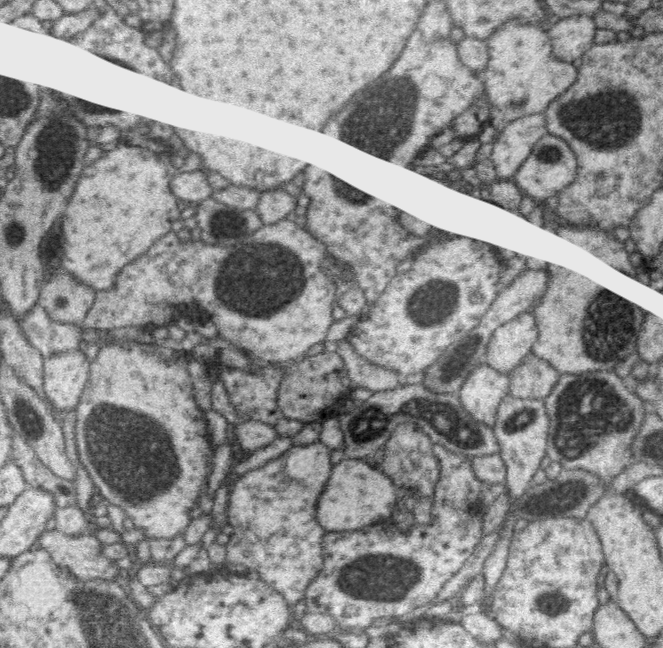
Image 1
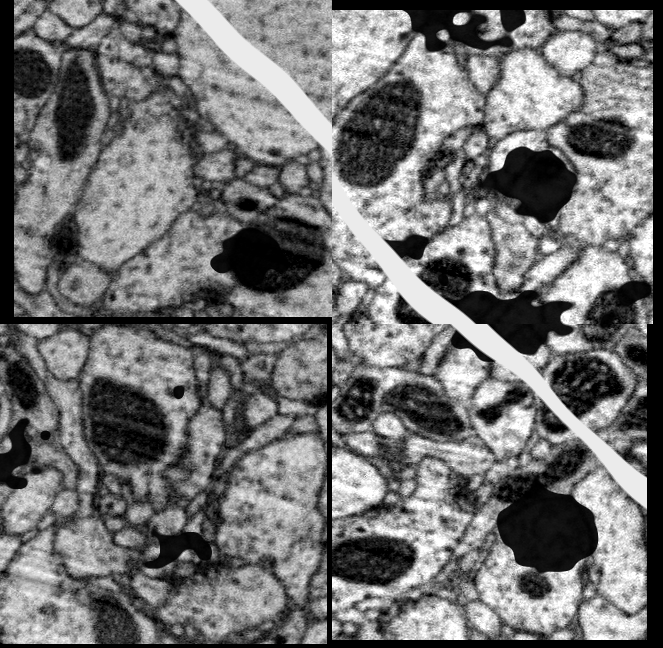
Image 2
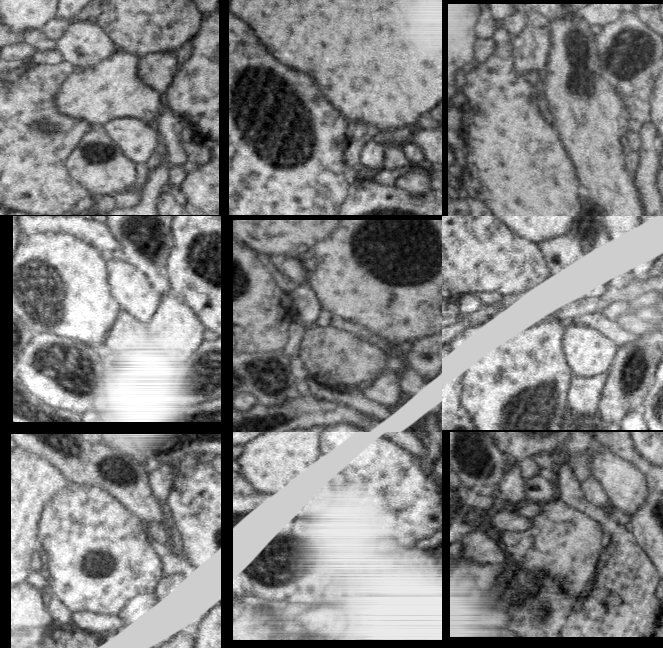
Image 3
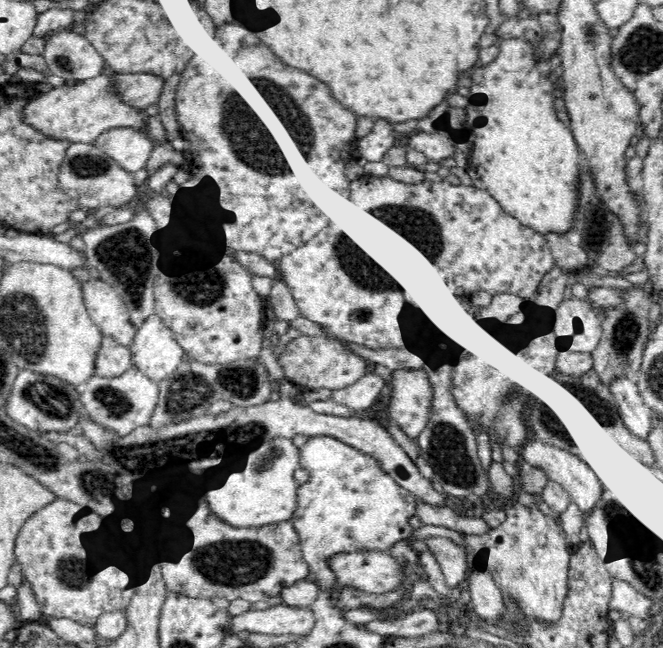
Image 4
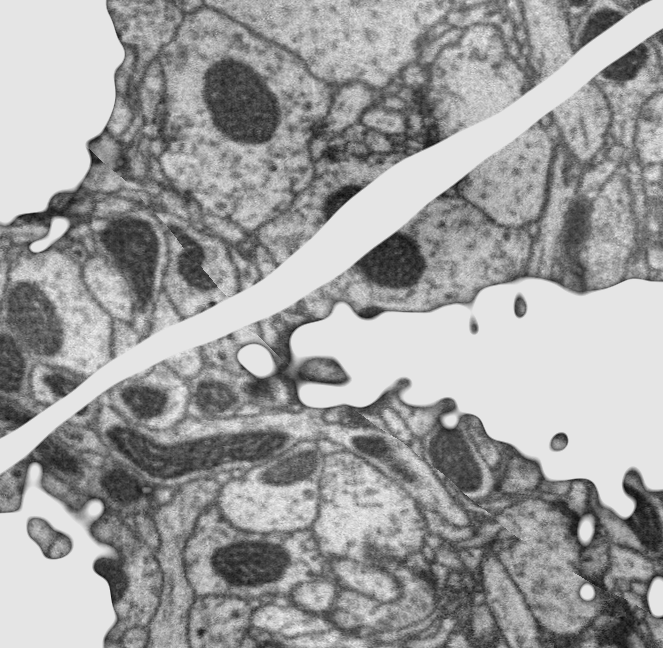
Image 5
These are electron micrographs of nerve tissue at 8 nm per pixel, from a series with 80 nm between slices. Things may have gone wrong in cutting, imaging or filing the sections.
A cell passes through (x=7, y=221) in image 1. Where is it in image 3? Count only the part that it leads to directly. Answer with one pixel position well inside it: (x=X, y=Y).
(x=589, y=115)

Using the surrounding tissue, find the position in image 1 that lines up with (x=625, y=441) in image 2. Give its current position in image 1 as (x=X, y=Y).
(x=633, y=467)

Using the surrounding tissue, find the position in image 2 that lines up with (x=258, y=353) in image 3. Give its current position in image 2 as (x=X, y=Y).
(x=382, y=362)

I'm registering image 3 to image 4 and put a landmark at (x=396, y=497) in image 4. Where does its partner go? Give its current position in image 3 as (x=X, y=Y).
(x=414, y=490)

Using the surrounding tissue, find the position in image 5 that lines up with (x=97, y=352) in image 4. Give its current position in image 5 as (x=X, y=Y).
(x=114, y=342)

